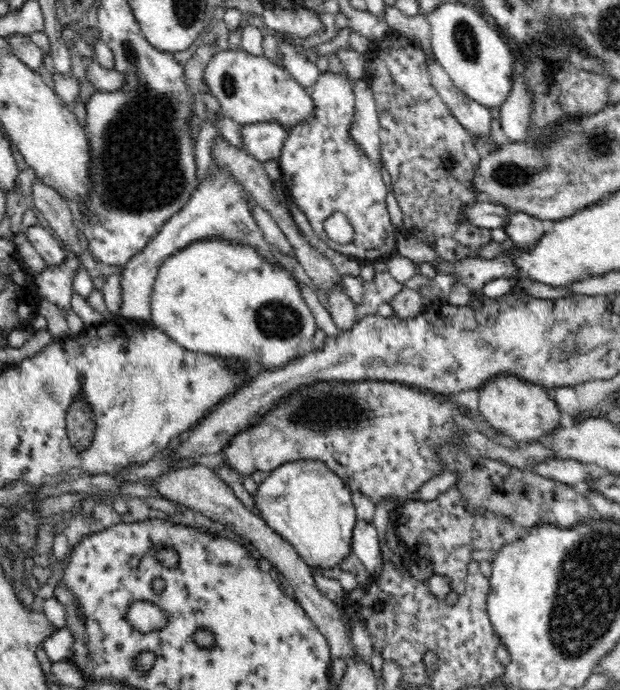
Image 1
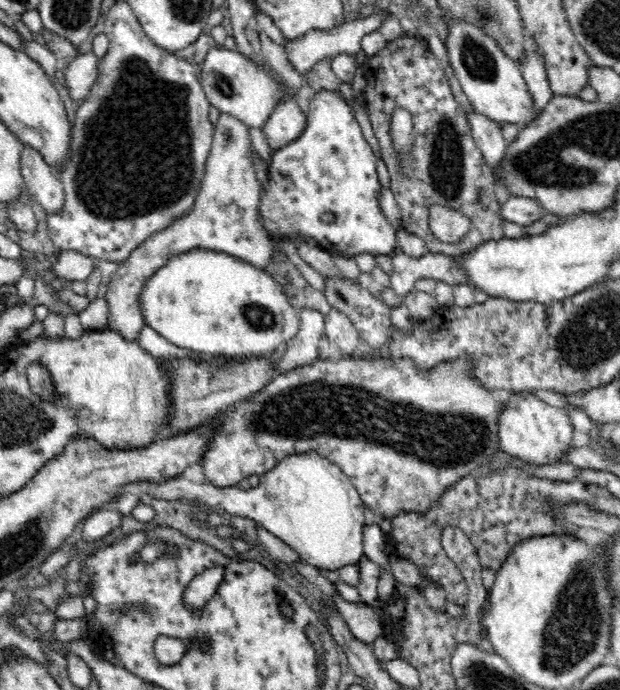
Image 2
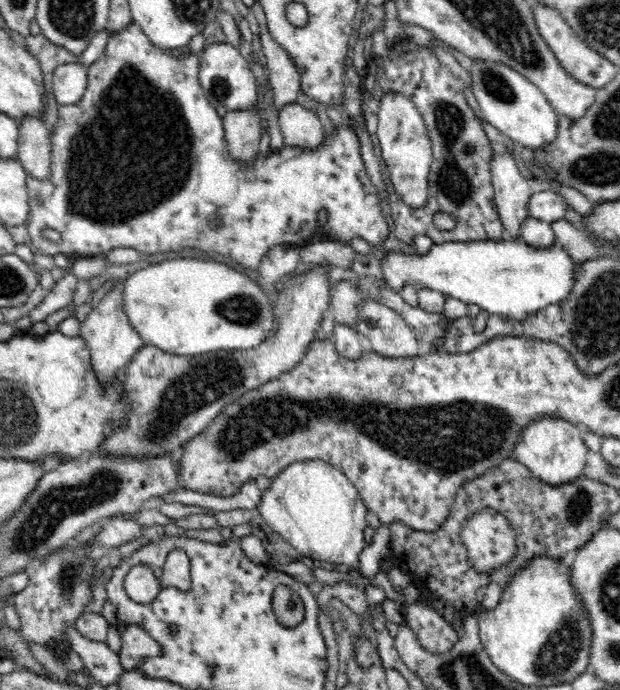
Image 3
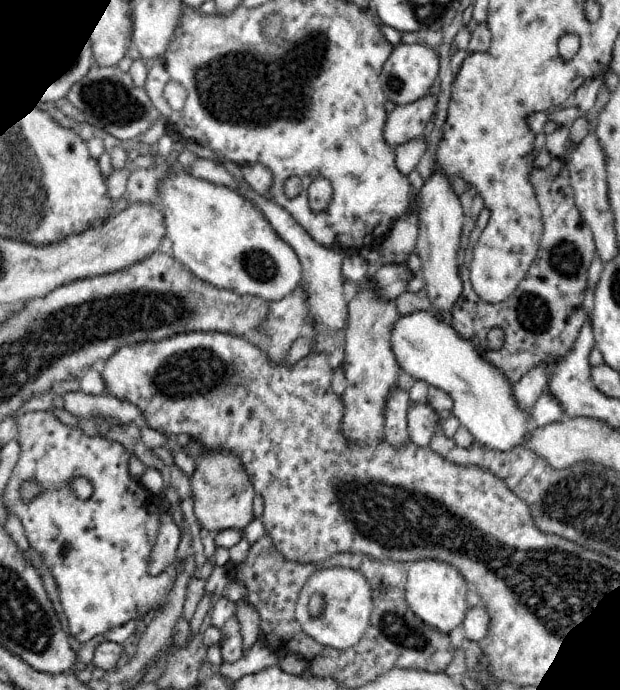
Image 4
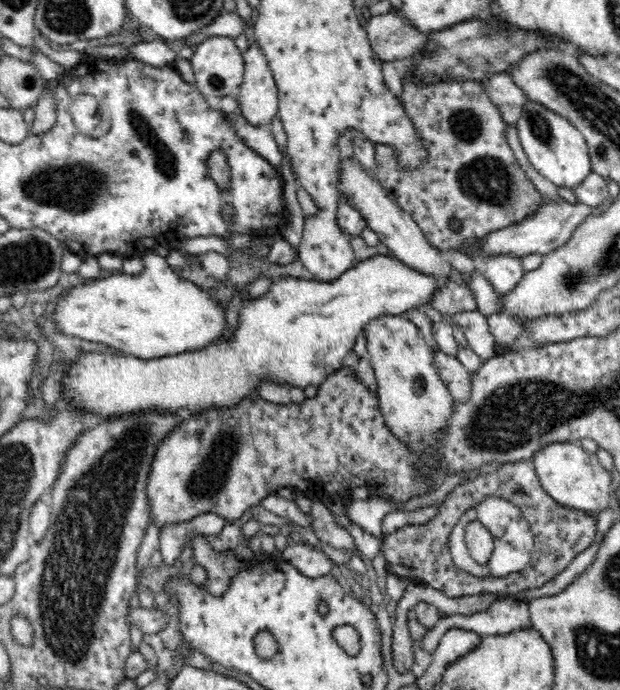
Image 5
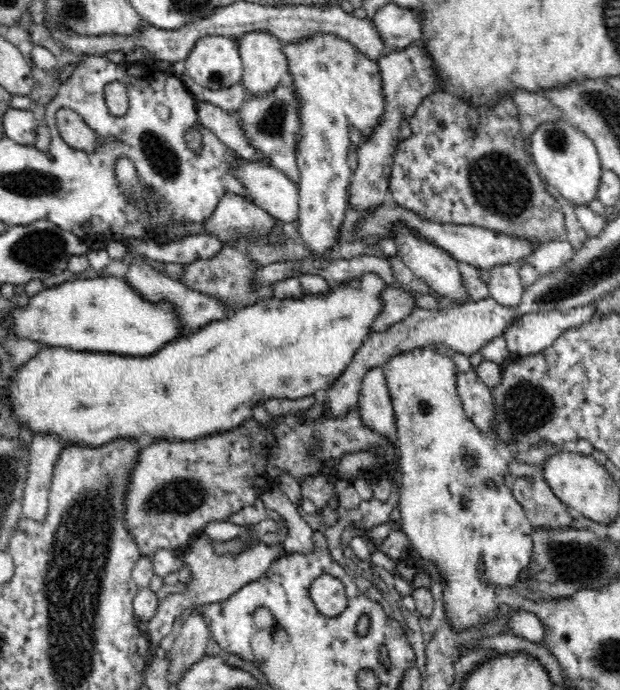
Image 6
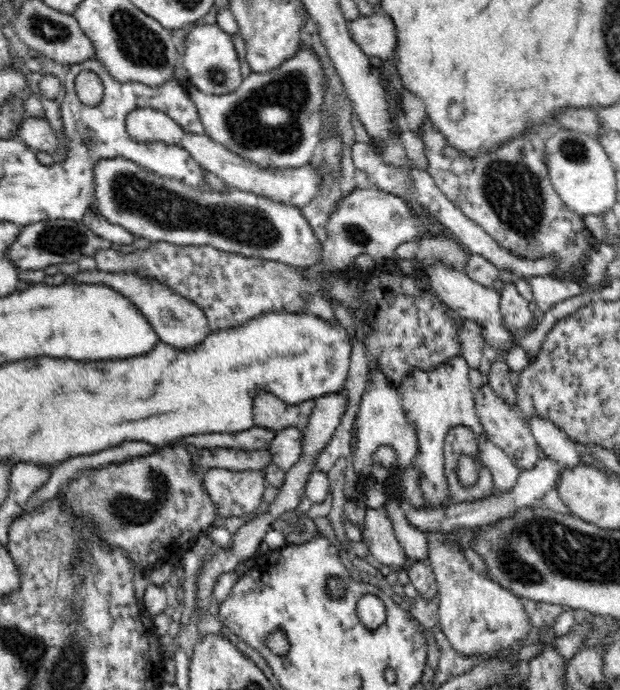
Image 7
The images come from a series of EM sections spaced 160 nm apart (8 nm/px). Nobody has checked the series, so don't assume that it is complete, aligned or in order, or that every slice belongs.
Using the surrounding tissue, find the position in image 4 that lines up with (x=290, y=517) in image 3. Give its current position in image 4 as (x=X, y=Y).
(x=189, y=469)

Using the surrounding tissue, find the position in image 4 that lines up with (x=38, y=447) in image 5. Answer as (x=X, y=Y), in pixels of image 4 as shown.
(x=32, y=260)

